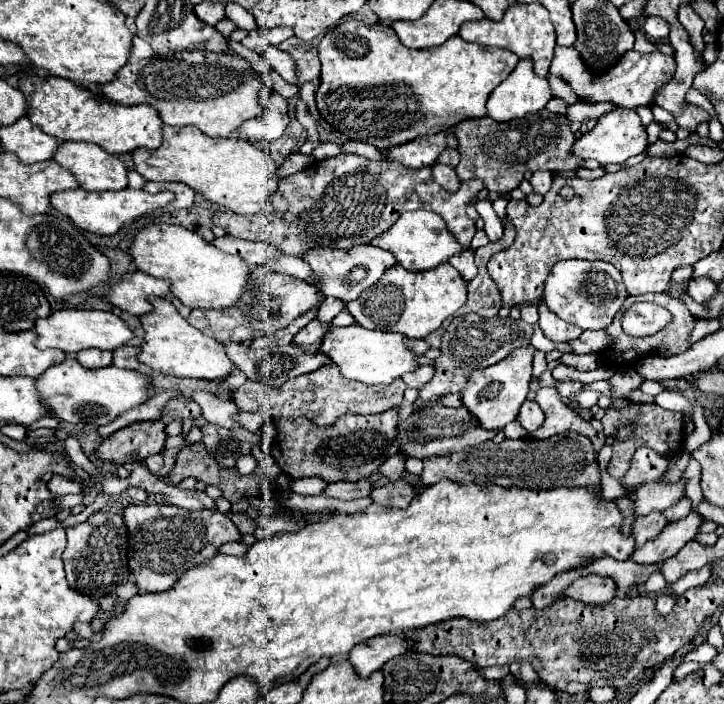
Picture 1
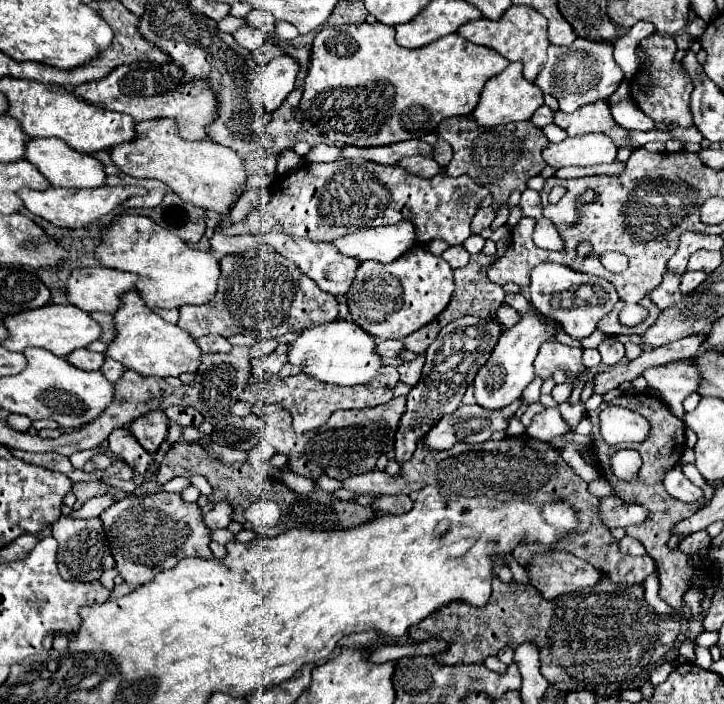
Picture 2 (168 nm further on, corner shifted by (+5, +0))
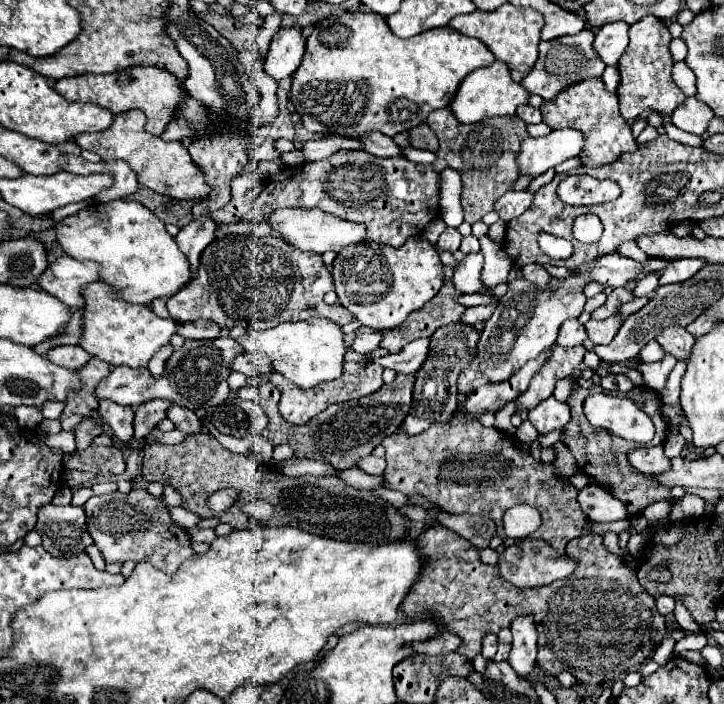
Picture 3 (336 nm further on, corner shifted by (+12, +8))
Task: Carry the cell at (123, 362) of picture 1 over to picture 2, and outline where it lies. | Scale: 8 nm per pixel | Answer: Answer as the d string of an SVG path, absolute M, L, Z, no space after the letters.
M105 358L105 364L101 366L101 372L103 372L103 376L107 376L107 380L117 382L121 378L121 374L125 372L125 368L123 368L123 364L119 364L111 358Z

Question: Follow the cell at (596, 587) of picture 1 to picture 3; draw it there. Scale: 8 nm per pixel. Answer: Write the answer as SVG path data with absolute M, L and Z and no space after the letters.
M524 538L512 546L508 546L498 560L498 568L502 578L506 578L508 582L516 584L518 588L538 588L544 584L552 584L554 580L562 580L566 576L570 576L578 564L576 560L572 560L566 554L558 554L546 540L532 540L532 538Z

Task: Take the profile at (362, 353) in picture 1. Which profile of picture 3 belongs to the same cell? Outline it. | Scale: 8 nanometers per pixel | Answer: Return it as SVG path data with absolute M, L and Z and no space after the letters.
M312 318L304 322L284 322L276 328L256 332L248 330L244 338L238 338L246 352L262 352L272 358L274 372L284 374L300 388L312 388L320 382L336 380L342 374L342 364L346 356L346 344L340 324L332 324L332 320Z

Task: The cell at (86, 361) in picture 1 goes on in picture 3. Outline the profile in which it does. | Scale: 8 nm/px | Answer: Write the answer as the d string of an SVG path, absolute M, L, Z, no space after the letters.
M56 346L46 356L48 356L50 362L64 366L64 368L74 368L74 370L80 370L92 358L80 346Z

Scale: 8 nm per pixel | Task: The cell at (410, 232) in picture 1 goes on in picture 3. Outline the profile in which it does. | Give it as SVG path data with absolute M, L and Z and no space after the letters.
M286 208L286 210L276 210L270 218L270 224L286 238L288 244L296 246L298 250L308 250L308 252L316 252L316 254L324 254L324 252L340 252L342 248L350 246L350 244L362 244L368 242L366 232L368 228L364 228L364 224L356 224L356 222L348 222L348 220L340 220L336 216L324 214L318 208L306 210L306 208Z

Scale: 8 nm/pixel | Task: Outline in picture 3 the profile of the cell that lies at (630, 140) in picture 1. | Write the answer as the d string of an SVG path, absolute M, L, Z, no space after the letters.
M574 128L552 130L548 136L542 138L528 138L524 140L518 156L520 174L538 176L572 156L580 156L582 150L584 134Z

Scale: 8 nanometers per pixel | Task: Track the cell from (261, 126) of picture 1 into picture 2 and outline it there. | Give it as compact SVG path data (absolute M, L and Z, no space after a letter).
M289 54L277 56L267 66L261 68L261 72L255 78L255 88L263 96L263 104L265 104L263 120L265 122L271 120L271 114L281 106L281 102L295 88L297 74L299 74L299 64Z

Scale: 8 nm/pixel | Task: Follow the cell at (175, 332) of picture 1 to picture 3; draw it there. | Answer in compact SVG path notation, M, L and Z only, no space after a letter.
M92 282L84 288L84 336L80 346L100 360L112 366L146 368L152 356L176 334L176 322L172 318L156 316L148 306L136 306L118 296L118 290L104 282Z

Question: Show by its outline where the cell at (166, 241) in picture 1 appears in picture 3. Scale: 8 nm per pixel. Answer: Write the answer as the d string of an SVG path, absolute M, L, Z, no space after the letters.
M114 200L90 206L64 218L56 232L66 254L76 260L98 262L102 266L102 280L118 288L120 296L130 304L148 306L156 298L170 298L192 280L190 264L176 240L166 232L164 224L138 202Z

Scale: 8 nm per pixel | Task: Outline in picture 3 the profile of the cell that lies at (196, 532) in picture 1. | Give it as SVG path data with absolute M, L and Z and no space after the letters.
M130 490L128 494L112 492L106 496L92 496L84 504L88 516L88 532L102 552L106 564L110 562L140 562L148 560L164 572L176 572L184 560L194 556L188 532L178 526L162 496L152 496L148 490Z

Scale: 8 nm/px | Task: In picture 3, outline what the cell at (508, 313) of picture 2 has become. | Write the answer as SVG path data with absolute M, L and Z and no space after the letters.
M483 305L474 306L474 308L468 308L464 314L462 314L462 322L468 322L472 326L480 324L480 322L486 322L488 316L492 316L497 305Z

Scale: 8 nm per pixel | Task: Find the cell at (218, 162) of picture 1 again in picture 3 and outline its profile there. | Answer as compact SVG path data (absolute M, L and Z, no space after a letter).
M130 110L114 116L112 128L104 132L86 132L74 136L74 142L80 144L82 150L96 152L104 162L124 160L138 174L140 184L152 188L158 194L166 194L178 200L204 200L208 196L208 186L204 174L192 160L188 148L182 142L166 142L160 136L152 136L146 132L146 116L140 110Z

